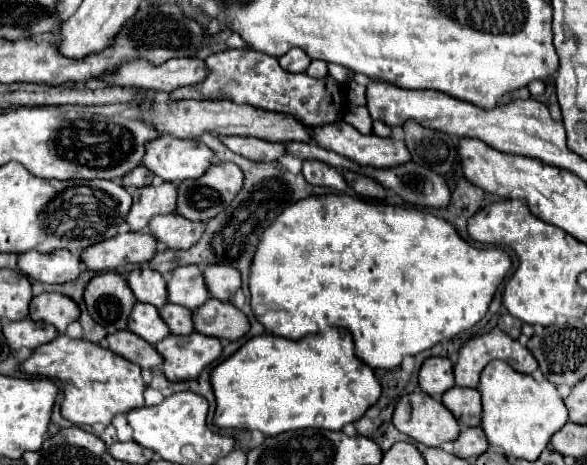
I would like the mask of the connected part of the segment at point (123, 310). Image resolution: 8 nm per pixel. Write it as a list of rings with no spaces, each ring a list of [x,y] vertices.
[[[117,272],[97,274],[85,286],[87,310],[97,324],[107,328],[107,332],[125,330],[129,326],[129,314],[135,302],[127,280]]]

